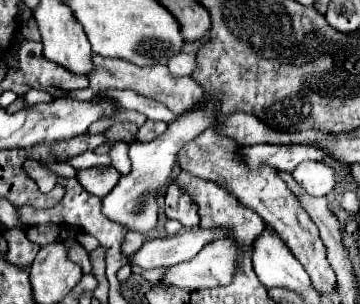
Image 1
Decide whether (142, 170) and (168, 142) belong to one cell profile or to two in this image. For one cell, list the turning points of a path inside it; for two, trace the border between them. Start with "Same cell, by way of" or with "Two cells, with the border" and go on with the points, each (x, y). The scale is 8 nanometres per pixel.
Same cell, by way of (157, 157)

